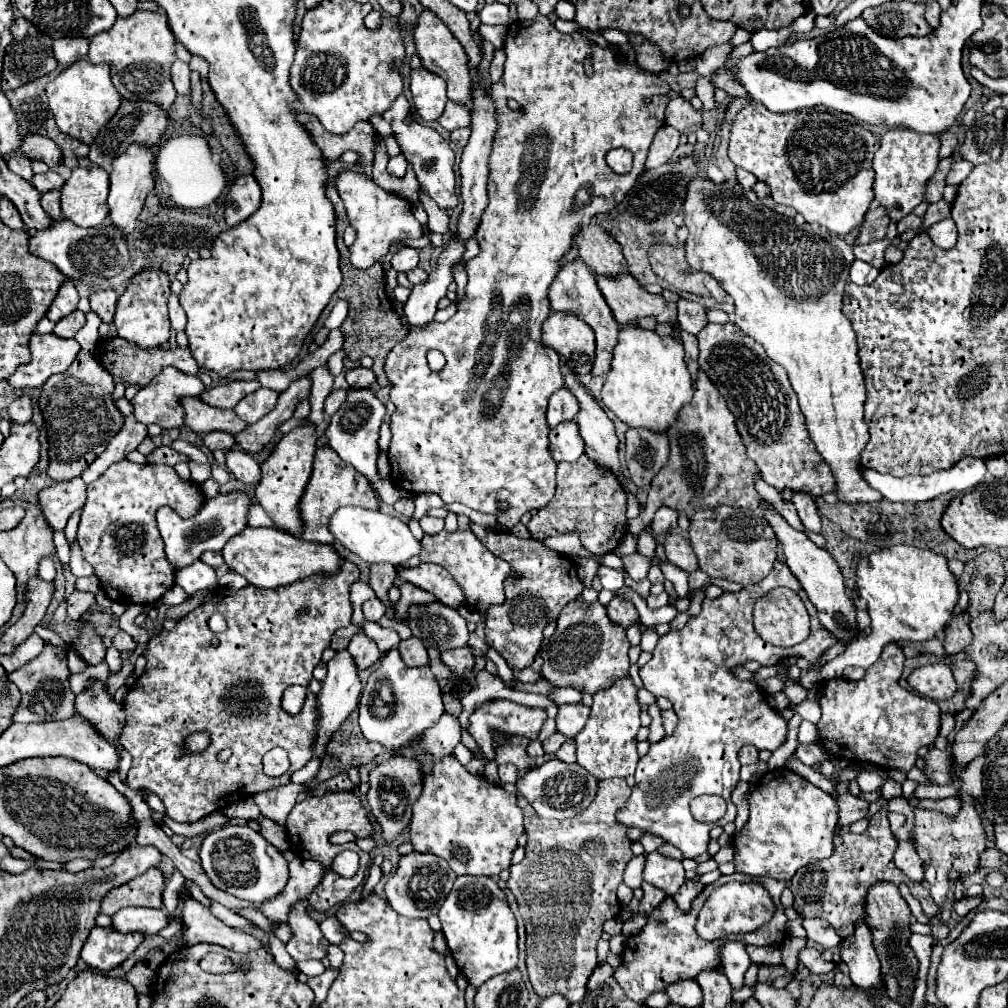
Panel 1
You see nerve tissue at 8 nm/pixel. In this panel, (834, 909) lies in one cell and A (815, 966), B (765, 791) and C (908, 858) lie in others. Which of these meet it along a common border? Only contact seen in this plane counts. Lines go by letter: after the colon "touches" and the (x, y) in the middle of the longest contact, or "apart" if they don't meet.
A: apart
B: touches (816, 859)
C: touches (896, 865)

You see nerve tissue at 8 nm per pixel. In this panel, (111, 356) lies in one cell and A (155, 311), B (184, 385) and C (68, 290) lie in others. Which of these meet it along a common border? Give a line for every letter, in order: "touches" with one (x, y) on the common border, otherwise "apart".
A: touches (138, 345)
B: touches (162, 370)
C: apart

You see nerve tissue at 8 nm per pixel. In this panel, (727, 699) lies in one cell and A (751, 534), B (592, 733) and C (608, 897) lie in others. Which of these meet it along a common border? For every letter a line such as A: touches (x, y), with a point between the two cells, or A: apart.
A: touches (759, 581)
B: touches (636, 766)
C: touches (620, 808)

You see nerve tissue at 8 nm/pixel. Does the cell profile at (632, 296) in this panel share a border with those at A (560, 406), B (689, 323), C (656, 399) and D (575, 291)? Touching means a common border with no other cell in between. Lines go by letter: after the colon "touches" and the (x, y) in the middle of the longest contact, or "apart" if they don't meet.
A: apart
B: touches (677, 317)
C: touches (674, 338)
D: touches (606, 301)

